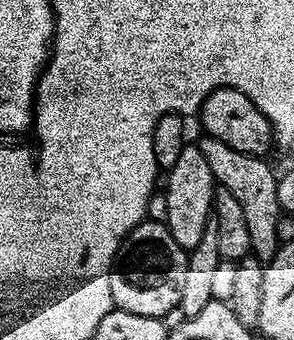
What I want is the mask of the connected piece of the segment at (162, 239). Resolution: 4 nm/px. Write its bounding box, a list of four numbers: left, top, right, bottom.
[110,221,188,319]

